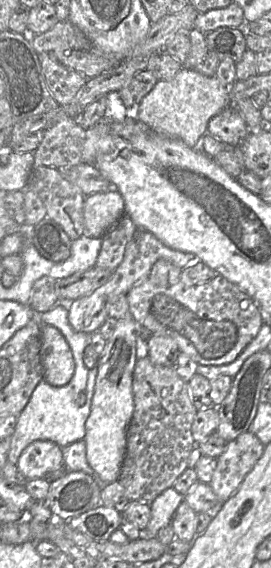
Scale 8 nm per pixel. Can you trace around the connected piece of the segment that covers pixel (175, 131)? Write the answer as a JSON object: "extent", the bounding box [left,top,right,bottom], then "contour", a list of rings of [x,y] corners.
{"extent":[137,68,231,148],"contour":[[[182,68],[174,78],[157,81],[137,107],[137,119],[160,135],[179,139],[188,147],[196,148],[198,140],[207,133],[210,119],[231,106],[229,88],[222,85],[216,76],[205,76],[195,70]]]}

